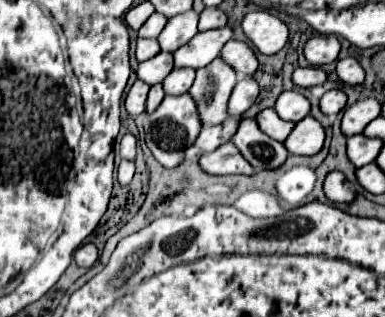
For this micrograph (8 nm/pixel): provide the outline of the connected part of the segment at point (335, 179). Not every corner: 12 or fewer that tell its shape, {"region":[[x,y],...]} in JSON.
{"region":[[340,171],[324,179],[324,195],[332,203],[350,203],[354,191]]}

